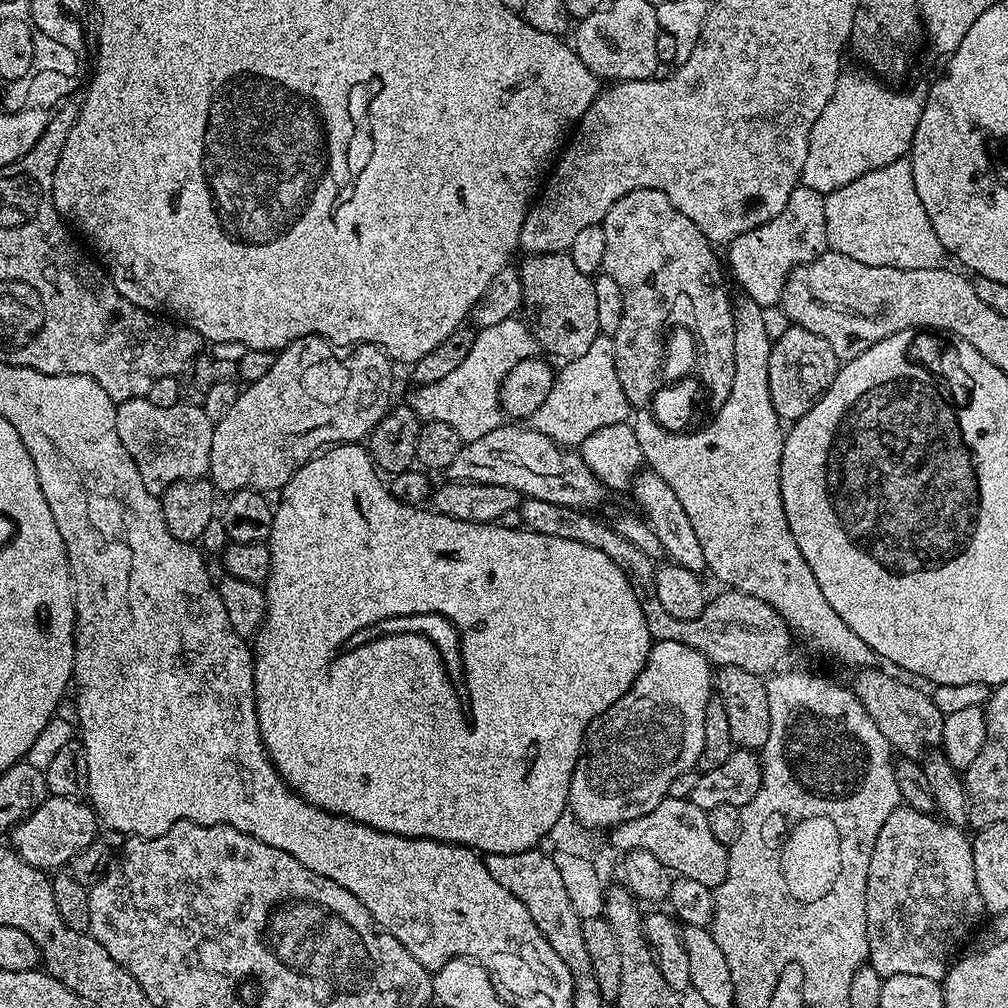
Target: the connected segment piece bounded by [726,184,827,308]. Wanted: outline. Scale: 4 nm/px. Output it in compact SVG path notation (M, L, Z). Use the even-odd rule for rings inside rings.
M800 184L797 185L795 191L790 196L790 200L787 202L786 206L782 210L782 214L776 215L775 218L770 221L770 223L766 223L762 225L762 227L758 227L752 231L748 231L746 234L739 235L738 238L731 241L726 250L726 252L728 252L728 260L726 256L726 262L727 265L729 262L735 278L740 282L743 288L741 289L741 291L745 295L748 295L752 301L757 302L757 304L760 305L761 307L770 308L770 306L772 305L776 306L781 301L782 292L784 290L785 282L789 273L791 273L791 271L793 271L793 269L795 269L796 267L813 261L815 258L821 255L821 253L823 253L826 249L827 240L825 238L825 202L823 193L810 190L808 187Z

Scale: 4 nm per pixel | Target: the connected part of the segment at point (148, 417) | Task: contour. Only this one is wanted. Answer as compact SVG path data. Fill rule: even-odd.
M146 398L138 400L121 400L116 405L116 429L118 438L122 438L122 446L126 446L126 454L134 458L138 470L142 474L142 486L150 490L150 494L161 497L168 486L179 480L199 480L209 475L210 442L214 422L203 407L181 402L174 406L154 406Z

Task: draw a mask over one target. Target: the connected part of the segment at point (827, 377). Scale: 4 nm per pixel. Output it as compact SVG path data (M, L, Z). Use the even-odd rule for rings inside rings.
M791 325L780 336L777 335L771 348L767 374L771 404L781 421L792 424L804 417L832 384L839 365L832 346L808 329Z

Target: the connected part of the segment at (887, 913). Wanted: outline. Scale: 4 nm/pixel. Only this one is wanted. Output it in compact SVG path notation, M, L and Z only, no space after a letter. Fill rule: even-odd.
M907 806L896 808L894 814L890 814L890 818L886 818L886 822L882 822L882 830L878 830L878 842L874 842L874 854L870 854L870 874L866 878L867 963L874 970L878 970L878 974L882 978L894 974L922 974L922 978L943 981L954 957L961 951L962 945L960 943L964 939L967 941L977 931L976 923L980 919L985 919L986 913L982 902L982 894L978 894L978 882L974 878L972 841L969 833L966 834L966 832L963 827L956 827L943 819L937 818L935 815L925 814Z

